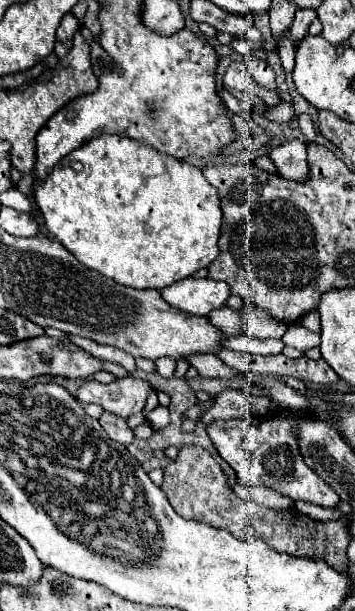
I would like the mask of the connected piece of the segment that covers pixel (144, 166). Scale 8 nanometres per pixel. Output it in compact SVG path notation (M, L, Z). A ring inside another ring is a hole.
M118 135L94 137L58 161L48 177L32 189L50 235L56 237L82 265L116 283L138 289L164 289L190 277L194 271L208 267L220 253L218 233L222 225L222 209L218 205L216 189L194 165L154 153L154 149L138 145L138 141Z

